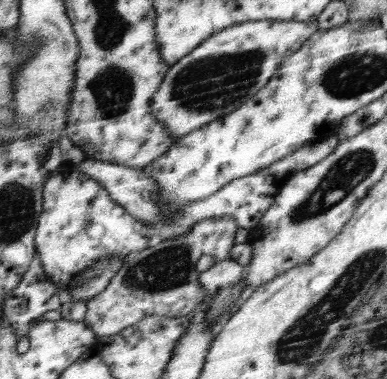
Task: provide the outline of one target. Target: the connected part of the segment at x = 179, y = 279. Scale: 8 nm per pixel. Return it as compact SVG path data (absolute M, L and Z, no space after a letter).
M236 216L209 217L197 221L192 230L183 236L134 251L123 257L120 269L114 274L112 285L97 298L91 299L86 323L99 337L113 336L125 327L133 326L151 315L183 317L200 303L206 290L198 285L196 261L202 255L228 255L238 231Z

